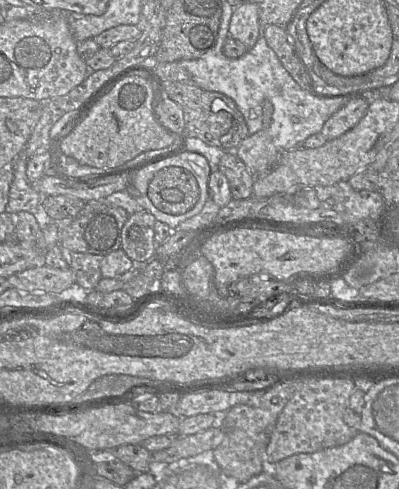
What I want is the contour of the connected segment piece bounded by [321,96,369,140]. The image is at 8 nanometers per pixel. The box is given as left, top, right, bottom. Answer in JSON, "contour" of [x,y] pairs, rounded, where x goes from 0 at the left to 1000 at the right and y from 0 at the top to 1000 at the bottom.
{"contour":[[[915,196],[877,198],[870,211],[837,229],[815,249],[805,272],[822,286],[835,286],[882,260],[915,235],[925,207]]]}

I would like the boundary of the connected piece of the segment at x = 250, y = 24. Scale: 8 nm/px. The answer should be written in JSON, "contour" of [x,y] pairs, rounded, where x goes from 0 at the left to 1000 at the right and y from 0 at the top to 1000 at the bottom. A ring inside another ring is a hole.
{"contour":[[[617,2],[586,16],[574,51],[574,72],[612,90],[619,102],[637,96],[657,72],[647,14],[639,6]]]}

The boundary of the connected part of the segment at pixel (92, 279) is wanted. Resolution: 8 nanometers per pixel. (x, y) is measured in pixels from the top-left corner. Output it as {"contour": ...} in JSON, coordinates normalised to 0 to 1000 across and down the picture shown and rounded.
{"contour":[[[153,505],[155,521],[173,548],[188,558],[190,579],[221,595],[238,593],[253,560],[256,521],[201,517]]]}

